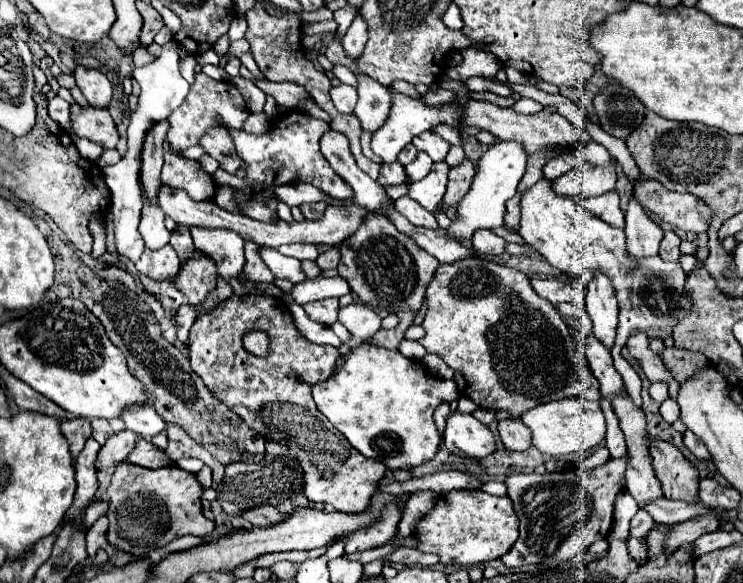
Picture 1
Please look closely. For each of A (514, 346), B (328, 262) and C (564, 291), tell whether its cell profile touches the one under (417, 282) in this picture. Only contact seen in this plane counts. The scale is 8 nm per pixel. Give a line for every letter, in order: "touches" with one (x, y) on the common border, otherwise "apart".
A: touches (430, 281)
B: touches (339, 256)
C: apart

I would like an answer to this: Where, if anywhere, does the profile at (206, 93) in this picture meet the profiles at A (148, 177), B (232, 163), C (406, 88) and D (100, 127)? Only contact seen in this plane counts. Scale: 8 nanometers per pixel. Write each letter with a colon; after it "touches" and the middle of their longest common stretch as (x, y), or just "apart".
A: touches (168, 128)
B: touches (217, 126)
C: apart
D: apart

